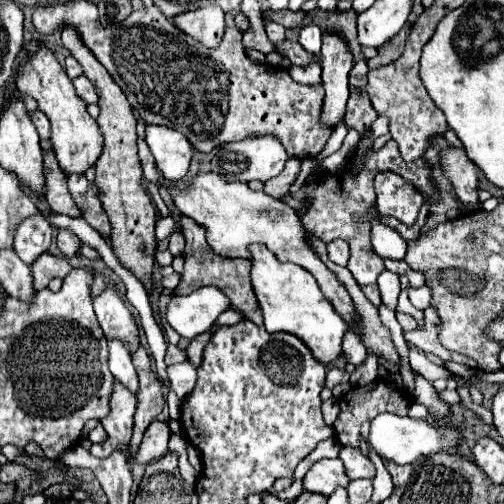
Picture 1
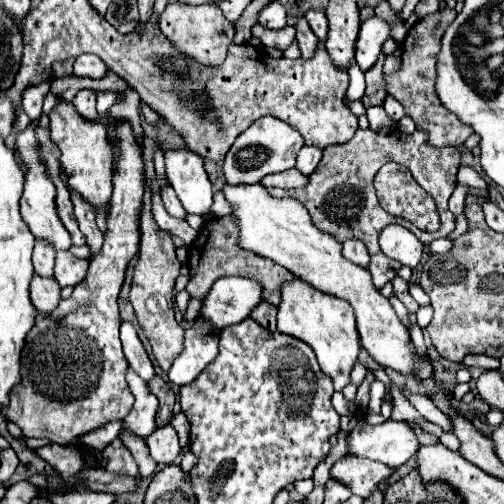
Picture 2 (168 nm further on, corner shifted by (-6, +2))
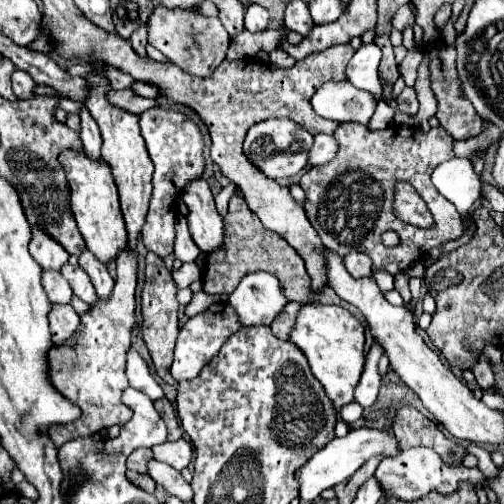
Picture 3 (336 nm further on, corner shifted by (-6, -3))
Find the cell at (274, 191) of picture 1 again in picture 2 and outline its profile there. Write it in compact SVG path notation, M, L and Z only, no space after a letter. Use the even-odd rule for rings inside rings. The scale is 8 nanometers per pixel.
M302 146L302 150L298 152L298 158L296 158L296 168L302 172L302 174L312 174L314 168L318 166L322 158L322 150L316 148L316 146Z

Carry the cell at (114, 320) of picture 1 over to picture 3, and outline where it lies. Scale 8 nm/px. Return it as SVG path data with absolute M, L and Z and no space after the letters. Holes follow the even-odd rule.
M130 349L130 353L128 353L126 373L128 373L130 387L146 393L152 401L164 397L164 391L162 391L162 387L156 383L156 379L150 375L150 369L148 369L146 361L144 361L134 349Z

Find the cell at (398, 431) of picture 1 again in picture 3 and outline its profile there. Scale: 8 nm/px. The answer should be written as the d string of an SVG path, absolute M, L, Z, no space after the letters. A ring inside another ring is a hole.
M354 429L346 437L334 437L324 449L316 451L302 467L296 469L294 477L300 483L300 499L302 501L316 501L320 499L320 493L324 489L330 489L354 475L358 467L362 467L372 455L384 455L392 457L398 453L398 441L394 439L392 433L378 431L378 429Z

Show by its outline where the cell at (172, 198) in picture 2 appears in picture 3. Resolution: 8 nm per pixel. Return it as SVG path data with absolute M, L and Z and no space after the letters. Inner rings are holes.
M178 215L178 221L176 221L174 255L176 255L176 259L190 261L190 263L196 261L198 255L200 255L200 249L194 245L194 241L190 237L190 231L188 231L188 225L186 225L186 219L182 215Z

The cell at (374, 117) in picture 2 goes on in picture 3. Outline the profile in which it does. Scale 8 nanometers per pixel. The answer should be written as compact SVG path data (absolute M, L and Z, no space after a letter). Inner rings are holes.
M374 43L362 45L346 67L346 77L352 85L356 85L358 89L366 89L370 93L378 93L378 97L382 95L382 87L380 87L380 79L378 79L380 57L382 57L382 53Z

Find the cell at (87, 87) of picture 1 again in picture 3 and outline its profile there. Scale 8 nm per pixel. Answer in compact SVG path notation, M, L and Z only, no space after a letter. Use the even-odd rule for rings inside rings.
M82 109L80 119L82 119L80 139L82 139L82 143L84 143L84 153L86 153L92 161L100 161L100 147L102 147L100 129L98 129L96 121L90 117L90 113L88 113L86 109Z

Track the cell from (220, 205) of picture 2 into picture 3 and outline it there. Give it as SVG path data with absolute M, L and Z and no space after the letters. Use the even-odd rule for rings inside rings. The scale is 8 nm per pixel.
M340 123L334 135L340 141L340 151L336 157L326 165L312 167L300 181L306 191L306 215L328 249L334 245L336 253L342 257L350 251L366 253L372 259L374 269L386 269L396 275L410 263L422 259L422 245L428 245L430 251L462 235L460 213L430 181L434 167L454 157L452 137L442 127L432 127L428 133L404 125L390 125L382 131L370 131L364 125ZM398 181L410 181L410 185L426 201L426 207L434 217L432 227L420 229L394 217L392 203L394 185ZM384 231L398 233L400 245L388 249L382 243Z

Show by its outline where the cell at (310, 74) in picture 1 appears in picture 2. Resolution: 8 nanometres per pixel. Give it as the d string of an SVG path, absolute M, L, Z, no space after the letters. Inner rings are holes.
M300 18L298 24L296 24L296 40L298 40L298 46L300 46L300 52L302 52L302 58L304 60L310 60L314 58L316 50L318 50L318 38L314 36L314 32L310 32L310 26L306 24L306 18Z

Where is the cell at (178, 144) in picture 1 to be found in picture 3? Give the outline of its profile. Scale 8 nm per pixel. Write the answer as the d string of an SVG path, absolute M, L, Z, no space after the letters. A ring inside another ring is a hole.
M204 179L192 181L182 191L182 201L188 205L188 229L202 253L214 253L224 247L224 223L214 207L214 195Z

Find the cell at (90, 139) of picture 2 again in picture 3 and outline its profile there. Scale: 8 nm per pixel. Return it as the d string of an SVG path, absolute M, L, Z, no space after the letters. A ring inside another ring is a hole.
M62 151L60 163L68 177L70 195L72 195L70 199L72 213L86 241L86 249L92 251L104 265L116 261L118 253L128 249L128 233L126 233L124 217L120 213L116 185L114 179L110 177L110 167L104 161L90 161L86 153L74 153L74 151Z

